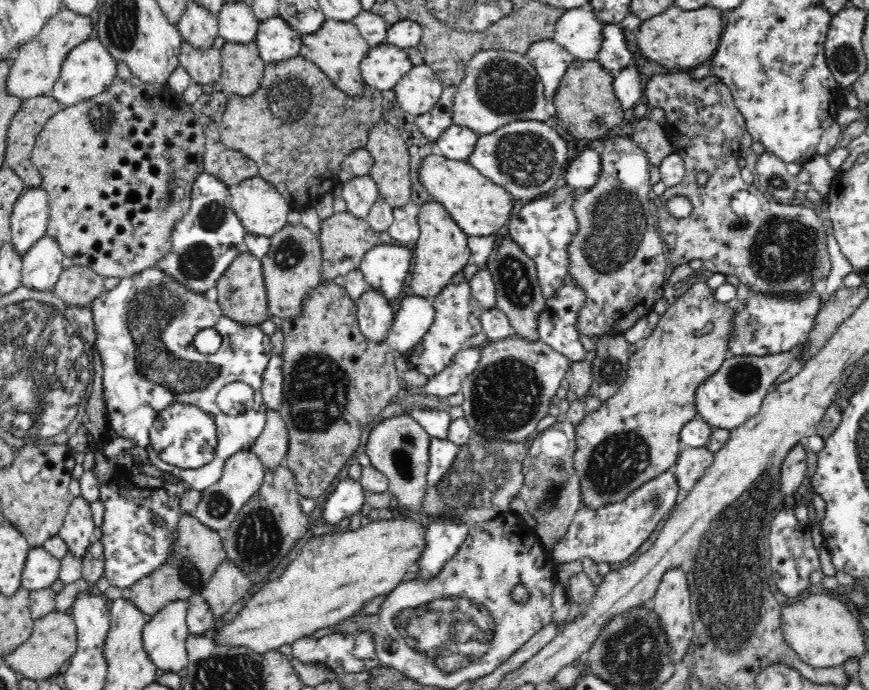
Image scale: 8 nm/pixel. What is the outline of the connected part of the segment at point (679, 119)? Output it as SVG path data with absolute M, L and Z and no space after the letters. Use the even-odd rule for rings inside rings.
M676 72L676 74L654 74L644 82L644 96L649 110L658 108L664 111L662 129L668 134L672 143L673 154L679 155L685 163L685 173L682 182L673 187L667 187L662 195L654 200L657 212L657 225L661 238L669 250L670 262L675 267L688 265L691 260L702 260L706 273L735 274L741 283L747 284L752 291L765 293L782 291L802 291L818 288L816 281L828 276L830 270L829 256L824 241L824 226L820 216L811 210L811 205L805 202L772 202L769 212L756 212L754 216L744 216L740 219L731 208L730 202L734 192L748 190L748 185L742 181L742 166L739 150L742 135L747 131L744 118L734 107L729 89L722 83L720 77L694 77L692 72ZM700 171L706 171L710 180L706 186L697 186L695 178ZM672 196L686 196L692 201L693 212L689 218L674 219L666 213L665 202Z

